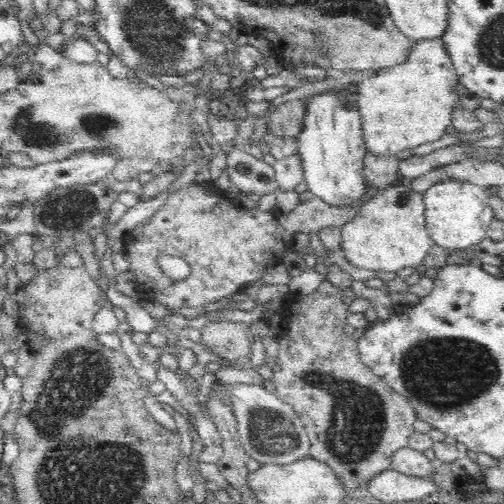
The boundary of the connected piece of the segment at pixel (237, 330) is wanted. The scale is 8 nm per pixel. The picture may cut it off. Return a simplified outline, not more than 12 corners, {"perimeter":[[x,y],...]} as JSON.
{"perimeter":[[216,321],[201,345],[224,363],[249,358],[248,324]]}

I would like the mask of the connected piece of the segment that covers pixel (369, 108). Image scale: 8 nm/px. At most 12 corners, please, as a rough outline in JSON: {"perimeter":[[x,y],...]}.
{"perimeter":[[442,40],[358,83],[366,150],[440,140],[460,102]]}

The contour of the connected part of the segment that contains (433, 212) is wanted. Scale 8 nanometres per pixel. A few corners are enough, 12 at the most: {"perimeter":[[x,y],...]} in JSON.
{"perimeter":[[442,180],[424,192],[430,239],[480,246],[495,218],[485,187]]}

